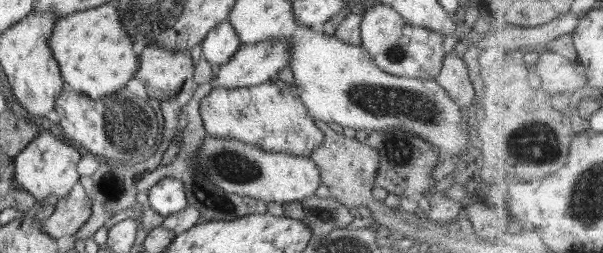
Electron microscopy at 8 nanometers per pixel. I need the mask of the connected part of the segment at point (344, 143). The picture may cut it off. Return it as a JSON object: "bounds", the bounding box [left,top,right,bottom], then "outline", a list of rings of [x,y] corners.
{"bounds":[310,119,405,230],"outline":[[[315,119],[316,126],[323,132],[323,142],[313,149],[310,158],[321,170],[322,184],[327,186],[331,197],[350,208],[365,206],[370,209],[371,216],[387,227],[387,230],[396,230],[403,225],[405,214],[399,214],[399,210],[389,208],[384,202],[376,202],[371,189],[376,181],[376,172],[379,168],[379,153],[367,143],[362,144],[357,139],[347,138],[343,134],[337,134],[329,124]]]}

